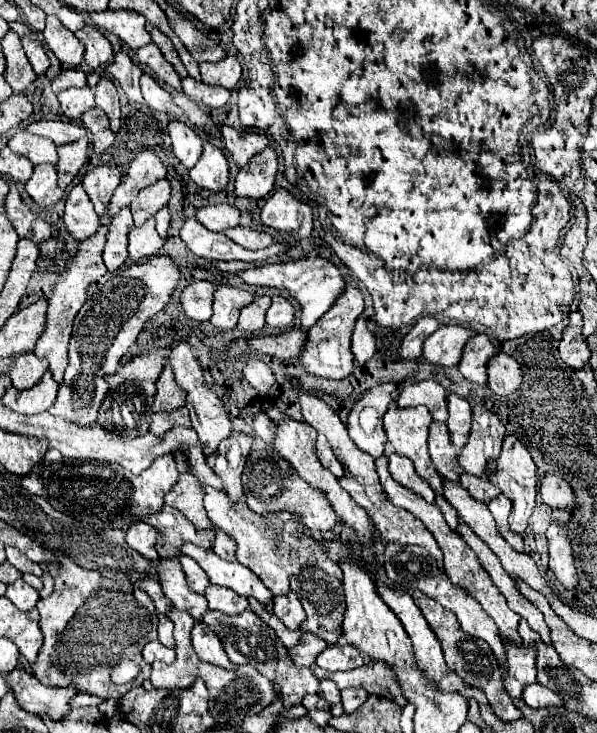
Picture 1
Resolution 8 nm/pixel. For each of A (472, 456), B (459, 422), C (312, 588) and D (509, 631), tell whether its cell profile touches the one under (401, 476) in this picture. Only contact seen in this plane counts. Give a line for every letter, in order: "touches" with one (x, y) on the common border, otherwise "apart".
A: apart
B: apart
C: apart
D: touches (405, 486)

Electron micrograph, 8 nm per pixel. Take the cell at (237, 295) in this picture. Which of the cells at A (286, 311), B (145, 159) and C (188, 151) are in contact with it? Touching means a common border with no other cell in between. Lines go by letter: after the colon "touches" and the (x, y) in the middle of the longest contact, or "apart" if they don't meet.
A: apart
B: apart
C: apart

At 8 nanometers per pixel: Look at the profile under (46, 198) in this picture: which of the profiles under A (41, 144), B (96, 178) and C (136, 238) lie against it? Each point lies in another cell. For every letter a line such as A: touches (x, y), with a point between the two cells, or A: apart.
A: touches (45, 162)
B: apart
C: apart

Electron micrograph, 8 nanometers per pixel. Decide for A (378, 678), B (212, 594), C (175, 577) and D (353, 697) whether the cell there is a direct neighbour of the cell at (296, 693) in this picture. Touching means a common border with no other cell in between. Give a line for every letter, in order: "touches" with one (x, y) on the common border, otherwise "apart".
A: touches (314, 674)
B: touches (225, 613)
C: touches (203, 615)
D: apart

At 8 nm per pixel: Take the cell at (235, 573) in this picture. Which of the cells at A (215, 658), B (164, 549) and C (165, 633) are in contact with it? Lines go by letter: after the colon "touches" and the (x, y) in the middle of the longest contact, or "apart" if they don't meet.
A: apart
B: touches (194, 543)
C: apart

